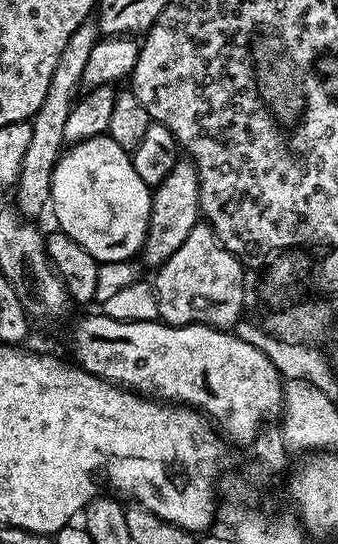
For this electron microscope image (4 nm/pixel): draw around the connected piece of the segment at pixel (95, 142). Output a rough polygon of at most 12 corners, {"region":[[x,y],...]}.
{"region":[[108,134],[66,147],[56,227],[98,262],[141,251],[153,194]]}

